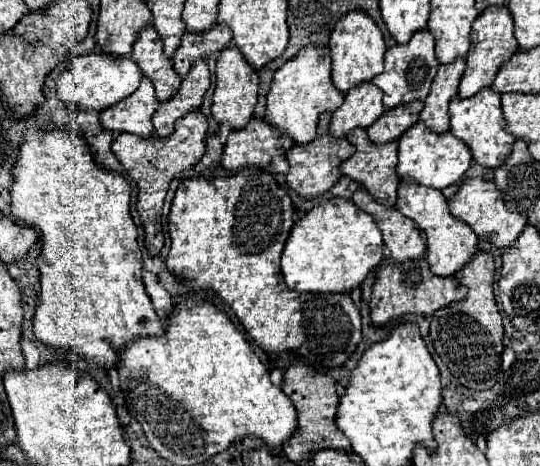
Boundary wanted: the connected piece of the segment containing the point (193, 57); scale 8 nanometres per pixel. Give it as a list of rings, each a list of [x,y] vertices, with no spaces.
[[[213,25],[213,31],[207,31],[205,35],[185,33],[179,49],[173,55],[173,69],[181,79],[185,79],[195,61],[219,55],[229,45],[231,45],[231,33],[223,25]]]

